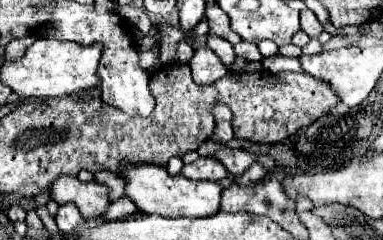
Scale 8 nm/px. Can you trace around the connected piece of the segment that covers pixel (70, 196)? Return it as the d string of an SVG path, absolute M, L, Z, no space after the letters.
M59 176L51 186L51 198L63 206L63 204L75 204L83 218L97 218L107 212L111 200L109 200L109 188L103 184L93 182L81 182L75 176Z

